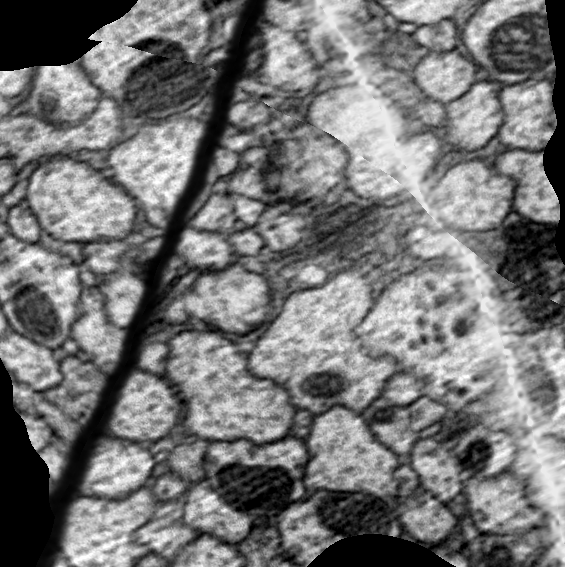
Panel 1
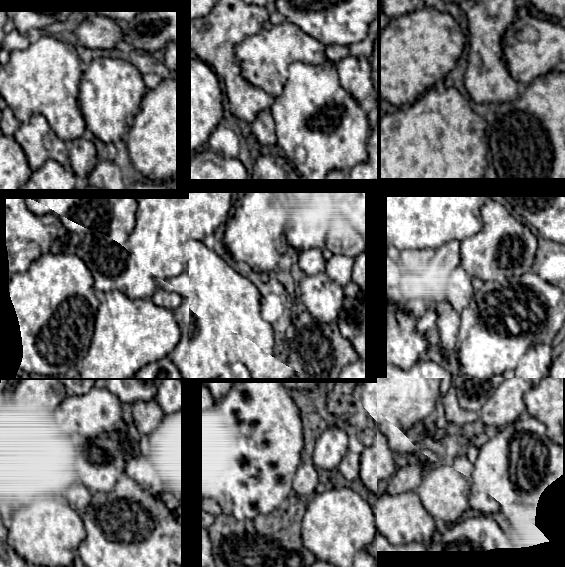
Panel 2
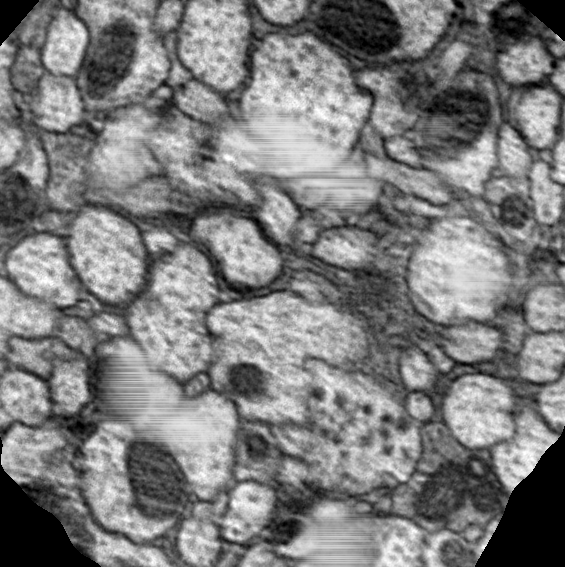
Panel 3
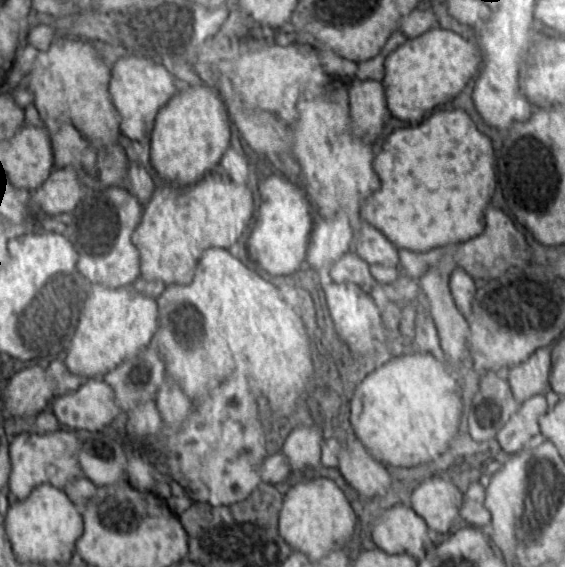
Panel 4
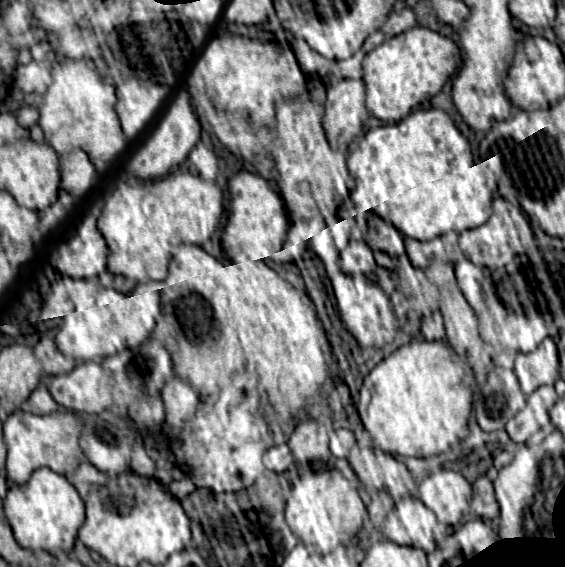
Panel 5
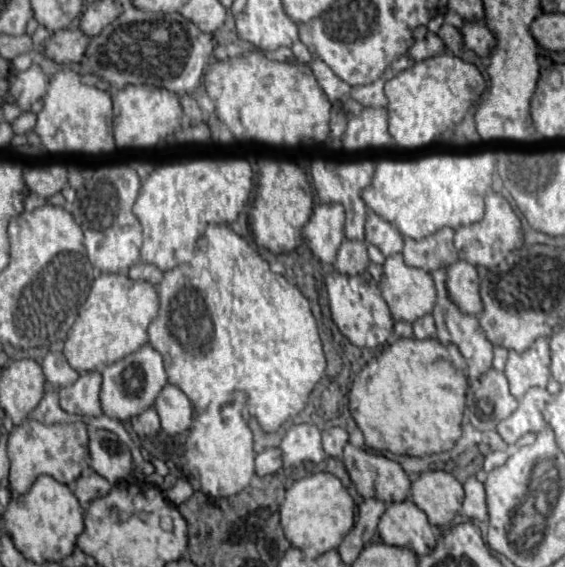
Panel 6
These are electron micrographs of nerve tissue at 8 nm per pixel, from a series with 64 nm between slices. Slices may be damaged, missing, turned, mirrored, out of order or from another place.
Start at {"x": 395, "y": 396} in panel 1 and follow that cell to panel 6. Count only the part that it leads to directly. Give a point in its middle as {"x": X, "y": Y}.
{"x": 174, "y": 409}

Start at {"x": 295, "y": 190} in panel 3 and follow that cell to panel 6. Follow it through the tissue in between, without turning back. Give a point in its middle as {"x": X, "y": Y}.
{"x": 381, "y": 234}

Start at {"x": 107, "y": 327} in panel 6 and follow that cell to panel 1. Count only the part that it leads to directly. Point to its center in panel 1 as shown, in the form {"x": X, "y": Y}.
{"x": 345, "y": 457}

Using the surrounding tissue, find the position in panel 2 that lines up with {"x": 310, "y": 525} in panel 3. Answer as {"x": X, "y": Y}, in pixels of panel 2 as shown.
{"x": 120, "y": 472}

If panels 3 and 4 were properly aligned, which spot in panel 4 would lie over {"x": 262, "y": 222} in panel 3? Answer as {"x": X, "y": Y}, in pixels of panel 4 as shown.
{"x": 316, "y": 228}

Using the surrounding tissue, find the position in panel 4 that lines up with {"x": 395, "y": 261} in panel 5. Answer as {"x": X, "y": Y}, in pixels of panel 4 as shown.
{"x": 389, "y": 273}

